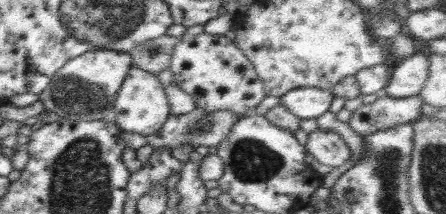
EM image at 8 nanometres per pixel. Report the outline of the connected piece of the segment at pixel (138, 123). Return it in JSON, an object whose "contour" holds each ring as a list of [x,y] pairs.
{"contour":[[[134,66],[126,74],[126,78],[124,78],[124,82],[122,82],[122,86],[116,94],[114,104],[116,124],[121,130],[132,132],[132,134],[142,134],[142,136],[156,134],[171,115],[167,94],[158,76],[139,70]]]}

